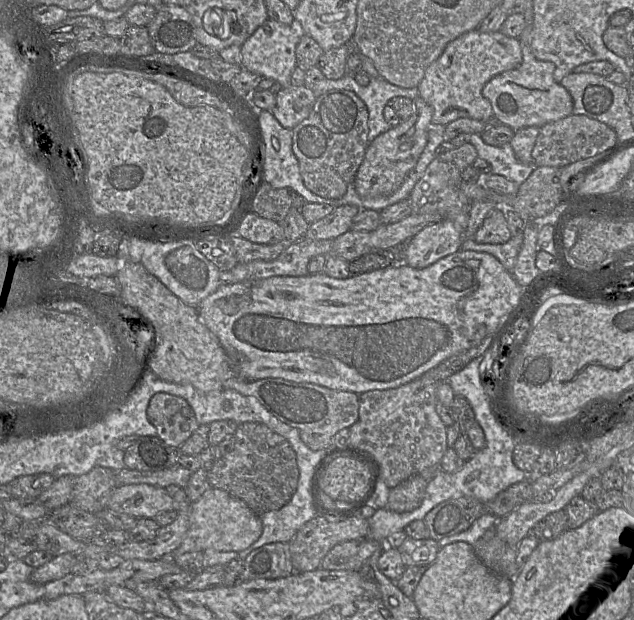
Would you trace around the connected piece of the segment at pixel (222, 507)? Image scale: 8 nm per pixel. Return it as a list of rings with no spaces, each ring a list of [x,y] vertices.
[[[208,489],[197,501],[190,504],[189,529],[181,543],[170,555],[176,558],[184,553],[213,549],[216,551],[240,552],[255,543],[263,531],[260,515],[245,502],[217,489]]]

